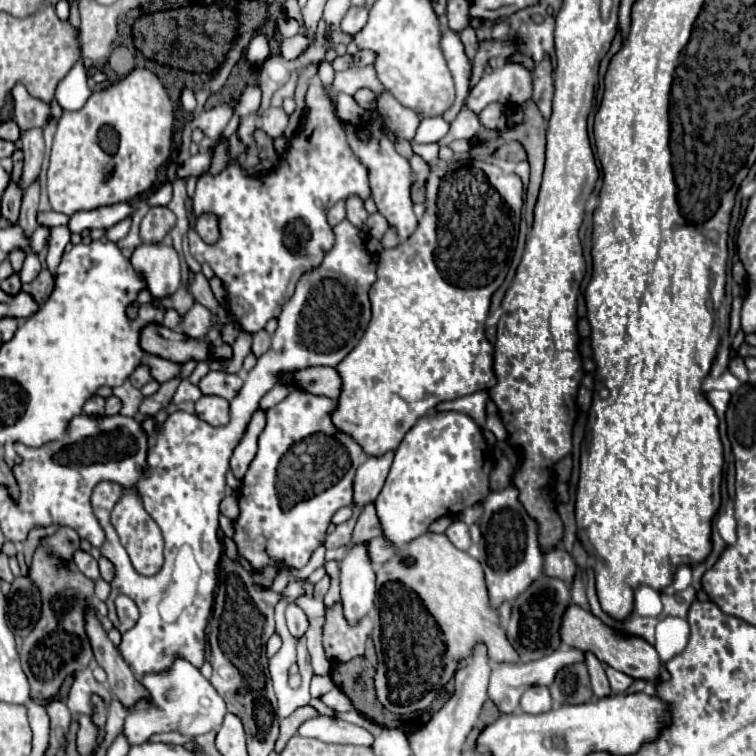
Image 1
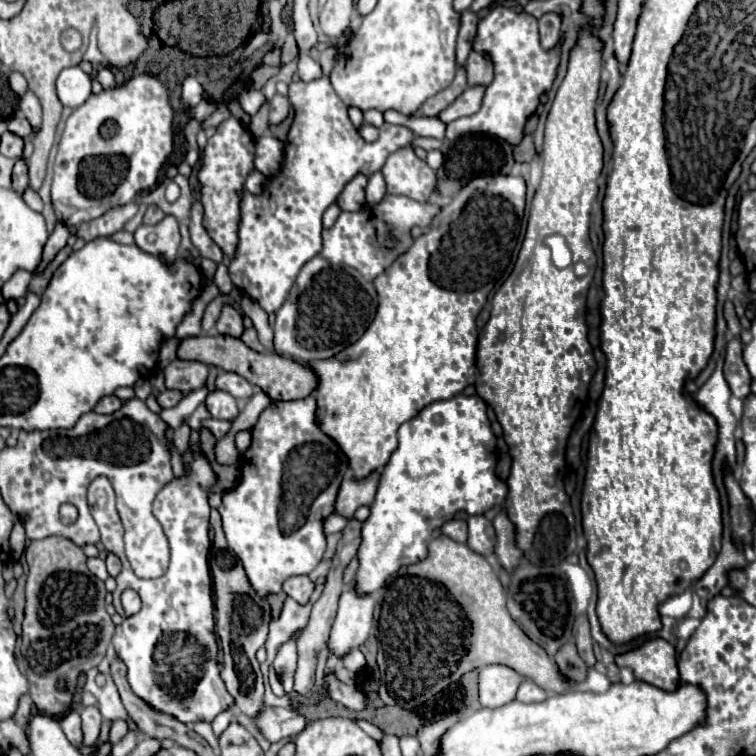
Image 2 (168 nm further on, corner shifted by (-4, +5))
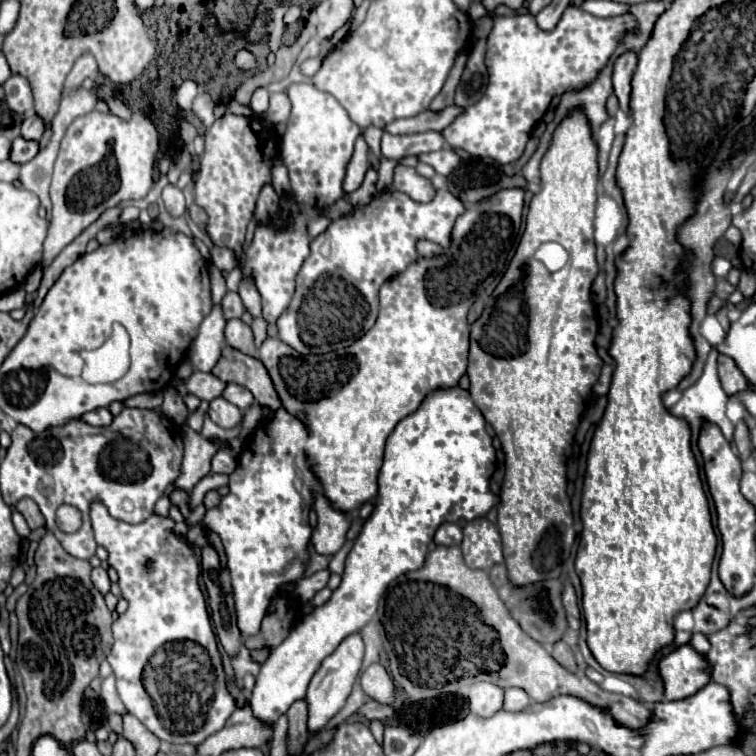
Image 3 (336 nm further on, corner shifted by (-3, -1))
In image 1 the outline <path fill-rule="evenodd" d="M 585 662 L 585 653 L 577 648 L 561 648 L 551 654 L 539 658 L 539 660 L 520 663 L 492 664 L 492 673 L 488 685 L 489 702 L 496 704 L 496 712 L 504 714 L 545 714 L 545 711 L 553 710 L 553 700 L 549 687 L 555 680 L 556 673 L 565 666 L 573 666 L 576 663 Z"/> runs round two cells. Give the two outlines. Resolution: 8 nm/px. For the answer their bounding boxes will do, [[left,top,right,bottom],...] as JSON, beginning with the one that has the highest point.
[[488,648,585,714],[520,686,553,714]]

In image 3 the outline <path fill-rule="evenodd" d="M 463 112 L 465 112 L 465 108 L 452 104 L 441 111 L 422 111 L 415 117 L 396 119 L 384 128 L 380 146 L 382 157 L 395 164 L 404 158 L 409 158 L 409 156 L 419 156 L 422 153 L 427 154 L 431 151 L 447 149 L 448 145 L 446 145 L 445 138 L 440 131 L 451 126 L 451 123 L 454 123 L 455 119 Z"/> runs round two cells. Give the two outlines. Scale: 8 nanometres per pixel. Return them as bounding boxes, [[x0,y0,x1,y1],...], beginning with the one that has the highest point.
[[384,104,465,135],[381,131,447,164]]

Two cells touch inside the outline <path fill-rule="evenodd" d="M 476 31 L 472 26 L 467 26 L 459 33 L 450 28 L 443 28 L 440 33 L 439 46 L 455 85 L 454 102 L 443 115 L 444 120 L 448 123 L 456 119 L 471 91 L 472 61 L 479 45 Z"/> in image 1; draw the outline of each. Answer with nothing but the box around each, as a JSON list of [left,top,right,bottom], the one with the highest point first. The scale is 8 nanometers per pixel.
[[459,26,479,61],[440,28,472,123]]

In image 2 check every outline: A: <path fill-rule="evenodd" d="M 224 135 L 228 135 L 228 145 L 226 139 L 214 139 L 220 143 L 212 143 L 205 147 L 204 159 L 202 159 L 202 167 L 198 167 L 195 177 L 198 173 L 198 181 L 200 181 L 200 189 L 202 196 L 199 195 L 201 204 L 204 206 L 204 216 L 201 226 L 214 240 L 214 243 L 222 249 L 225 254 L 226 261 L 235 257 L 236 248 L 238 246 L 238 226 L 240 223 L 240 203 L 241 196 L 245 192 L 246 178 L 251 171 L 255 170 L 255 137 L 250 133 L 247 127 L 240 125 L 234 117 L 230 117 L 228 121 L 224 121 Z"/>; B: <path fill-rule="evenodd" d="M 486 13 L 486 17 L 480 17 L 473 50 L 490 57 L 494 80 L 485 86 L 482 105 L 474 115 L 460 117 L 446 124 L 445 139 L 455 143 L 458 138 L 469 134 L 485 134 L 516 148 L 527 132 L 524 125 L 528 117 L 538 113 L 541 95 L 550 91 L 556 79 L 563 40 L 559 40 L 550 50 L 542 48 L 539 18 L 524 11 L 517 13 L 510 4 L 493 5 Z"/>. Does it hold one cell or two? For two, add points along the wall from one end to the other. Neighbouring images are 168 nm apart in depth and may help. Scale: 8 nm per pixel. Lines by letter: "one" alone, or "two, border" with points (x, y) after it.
A: one
B: one

